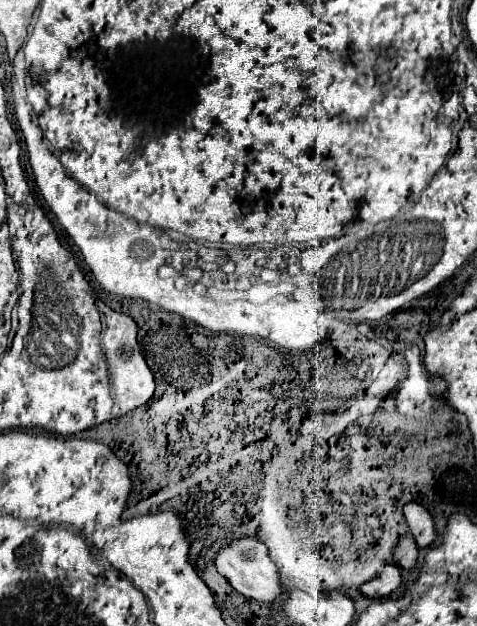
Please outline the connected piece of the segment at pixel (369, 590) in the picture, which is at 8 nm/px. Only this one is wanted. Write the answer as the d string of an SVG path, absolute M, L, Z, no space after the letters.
M387 563L383 565L377 575L369 581L365 581L363 585L359 585L359 591L371 599L383 599L387 597L391 591L395 591L401 585L401 573L397 569L397 565Z

